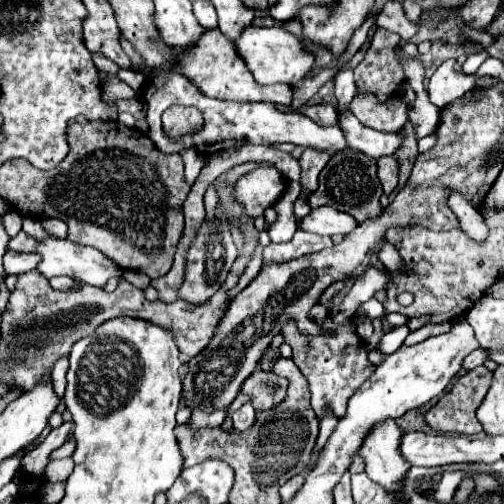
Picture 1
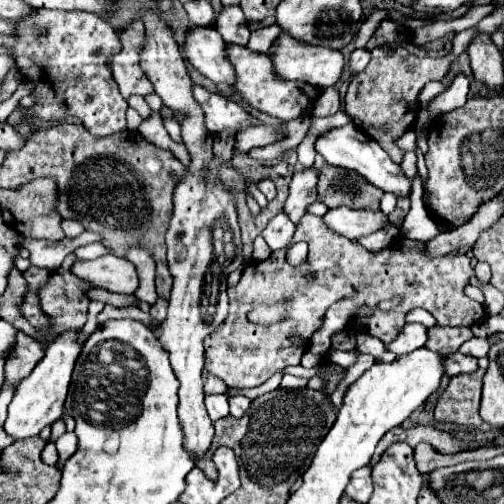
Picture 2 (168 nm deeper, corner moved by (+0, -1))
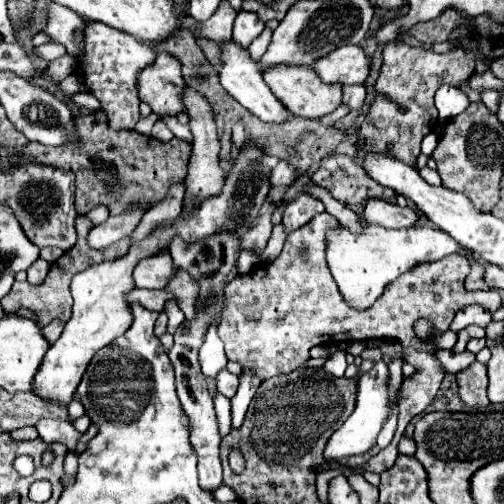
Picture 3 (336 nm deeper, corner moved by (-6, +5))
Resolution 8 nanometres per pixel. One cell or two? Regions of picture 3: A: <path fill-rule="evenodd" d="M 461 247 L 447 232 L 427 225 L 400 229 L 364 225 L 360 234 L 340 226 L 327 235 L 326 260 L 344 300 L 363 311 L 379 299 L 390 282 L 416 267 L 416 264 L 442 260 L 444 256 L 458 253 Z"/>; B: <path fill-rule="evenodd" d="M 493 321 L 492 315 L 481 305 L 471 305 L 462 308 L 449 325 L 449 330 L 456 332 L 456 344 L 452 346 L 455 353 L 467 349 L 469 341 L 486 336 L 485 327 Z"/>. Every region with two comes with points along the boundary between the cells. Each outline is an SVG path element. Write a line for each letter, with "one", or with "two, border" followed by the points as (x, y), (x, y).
A: one
B: two, border (483, 328), (476, 324), (469, 324), (462, 327), (456, 333)

